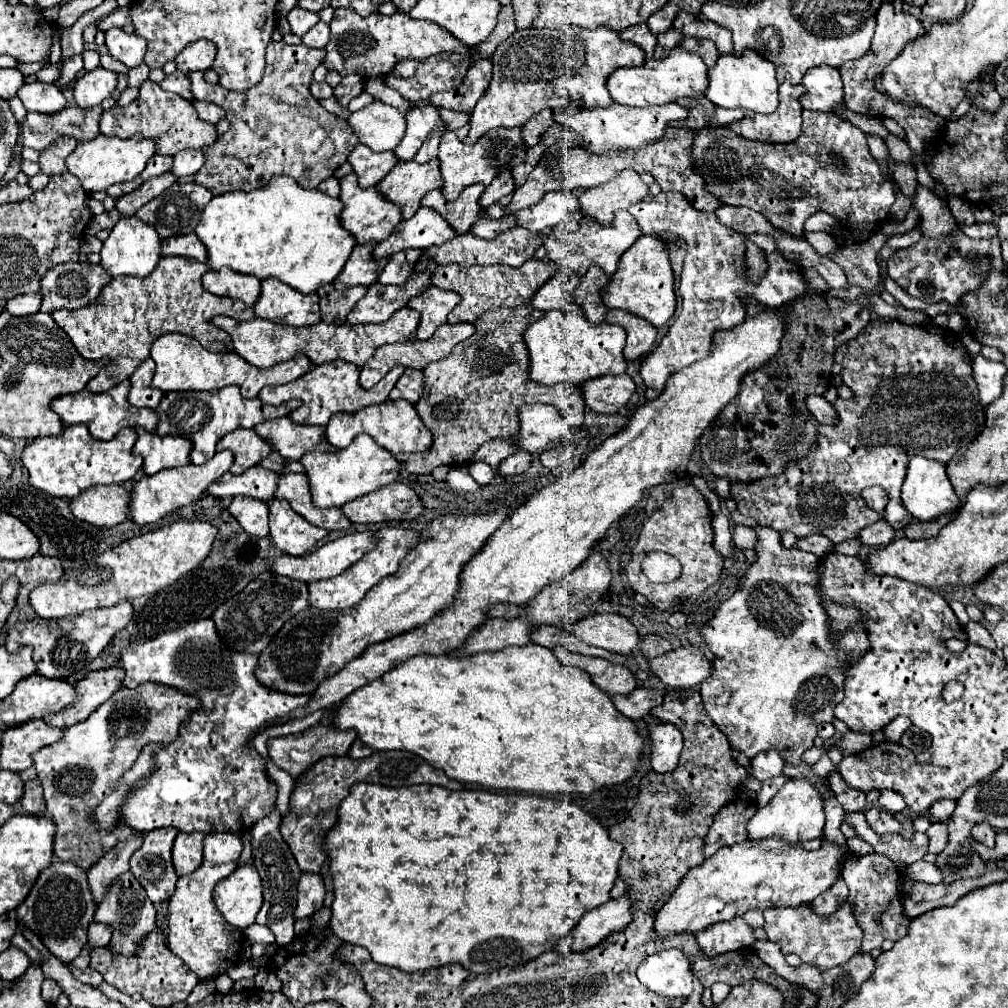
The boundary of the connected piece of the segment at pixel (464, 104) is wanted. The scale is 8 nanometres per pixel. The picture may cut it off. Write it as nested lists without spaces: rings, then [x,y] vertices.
[[[480,57],[468,67],[466,77],[456,89],[433,94],[429,100],[436,107],[472,113],[476,101],[484,95],[484,89],[488,87],[490,79],[492,79],[492,61],[488,57]]]

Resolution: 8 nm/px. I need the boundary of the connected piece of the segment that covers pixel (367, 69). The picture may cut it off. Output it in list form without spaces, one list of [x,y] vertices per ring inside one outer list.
[[[338,9],[330,23],[332,37],[330,45],[326,45],[326,69],[336,69],[342,77],[348,73],[358,73],[362,79],[372,77],[388,77],[394,71],[400,59],[426,59],[438,53],[458,53],[470,55],[470,47],[462,41],[454,39],[446,29],[428,23],[428,21],[414,21],[406,13],[394,13],[390,17],[382,13],[372,13],[370,17],[358,17],[354,9]]]

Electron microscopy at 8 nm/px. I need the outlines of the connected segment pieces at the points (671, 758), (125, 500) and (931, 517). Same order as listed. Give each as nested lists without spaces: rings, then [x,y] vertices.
[[[672,723],[650,725],[650,737],[654,741],[650,753],[650,765],[656,773],[670,773],[678,765],[678,755],[682,751],[682,733]]]
[[[96,485],[70,501],[72,513],[98,527],[114,527],[130,515],[130,491],[122,485]]]
[[[912,457],[908,465],[908,473],[902,485],[902,501],[904,507],[918,521],[936,521],[942,515],[954,513],[960,507],[960,497],[954,491],[954,485],[946,473],[946,465],[940,461],[930,461],[926,457]]]

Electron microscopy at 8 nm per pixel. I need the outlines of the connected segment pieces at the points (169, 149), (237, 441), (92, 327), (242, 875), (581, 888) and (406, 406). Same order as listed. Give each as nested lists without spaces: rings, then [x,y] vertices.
[[[144,81],[140,87],[140,97],[126,105],[126,107],[114,107],[110,111],[104,111],[100,131],[106,137],[120,137],[120,139],[130,139],[134,135],[150,137],[156,141],[160,155],[176,155],[178,151],[184,149],[198,149],[202,151],[204,147],[210,147],[218,139],[218,131],[214,125],[202,121],[192,107],[190,101],[164,91],[160,85],[152,81]]]
[[[236,429],[222,437],[216,445],[218,451],[230,449],[234,453],[234,465],[230,471],[234,475],[244,473],[248,467],[258,465],[262,459],[266,459],[274,449],[270,443],[266,443],[254,429]]]
[[[162,257],[158,267],[148,277],[112,279],[92,305],[76,311],[54,311],[52,319],[68,333],[82,357],[88,360],[100,360],[104,357],[110,359],[106,373],[98,373],[92,381],[88,381],[86,389],[92,393],[104,393],[116,387],[120,381],[128,379],[150,355],[152,343],[166,333],[190,335],[198,339],[202,347],[214,353],[234,351],[230,335],[214,327],[212,317],[230,315],[236,321],[250,321],[254,317],[254,311],[244,301],[208,293],[200,283],[206,271],[206,263],[188,257]]]
[[[240,865],[214,887],[214,903],[230,925],[238,929],[252,925],[262,907],[262,881],[258,871],[252,865]]]
[[[356,783],[350,795],[338,809],[338,823],[326,837],[326,851],[330,857],[330,871],[334,879],[334,901],[330,927],[338,939],[350,945],[360,945],[370,951],[380,965],[396,967],[400,971],[430,971],[444,965],[462,965],[474,975],[496,971],[502,967],[520,967],[534,961],[538,955],[556,947],[560,939],[570,935],[582,915],[606,901],[618,879],[618,861],[622,845],[612,841],[608,831],[576,803],[566,799],[524,795],[524,793],[492,793],[492,791],[448,791],[440,785],[412,785],[386,787],[376,783]]]
[[[384,401],[380,405],[372,405],[366,407],[358,413],[340,413],[334,415],[330,419],[330,423],[326,425],[326,439],[342,449],[348,447],[352,443],[352,439],[360,433],[368,433],[380,447],[388,449],[390,453],[398,455],[398,453],[420,453],[420,451],[428,451],[432,447],[432,433],[424,427],[424,423],[420,421],[416,409],[412,403],[408,401]]]

